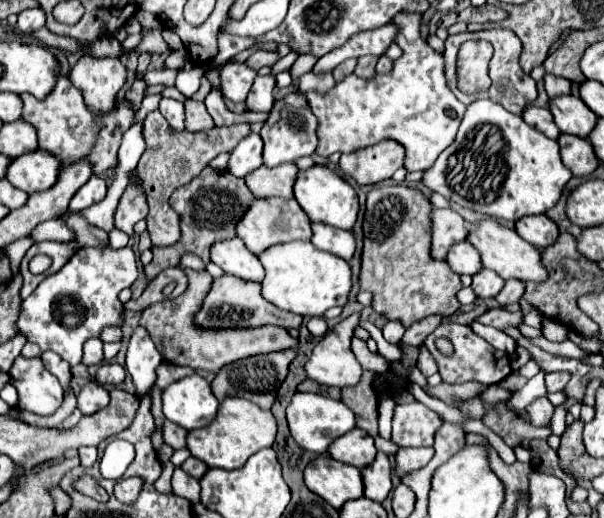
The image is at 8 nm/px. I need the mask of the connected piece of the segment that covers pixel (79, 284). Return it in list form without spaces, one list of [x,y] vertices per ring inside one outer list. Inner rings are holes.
[[[81,248],[57,274],[47,276],[37,290],[23,300],[23,312],[17,322],[19,332],[23,332],[29,342],[39,344],[41,350],[53,350],[65,362],[77,366],[87,338],[97,338],[107,326],[123,326],[125,308],[117,294],[135,280],[137,266],[131,248]]]

